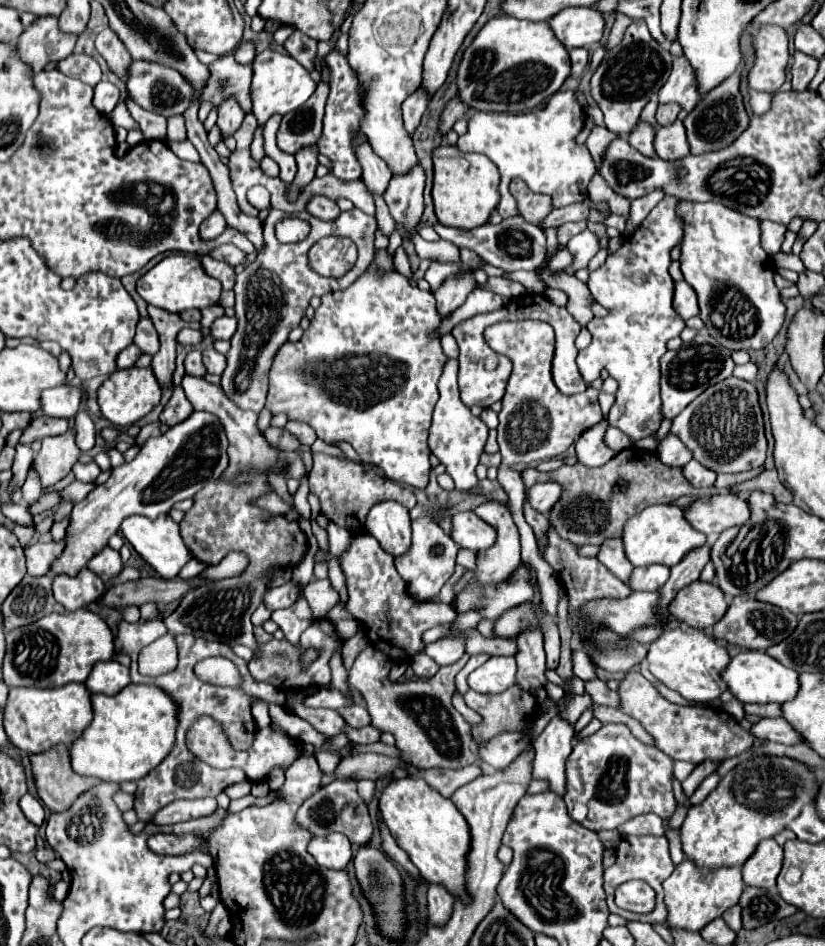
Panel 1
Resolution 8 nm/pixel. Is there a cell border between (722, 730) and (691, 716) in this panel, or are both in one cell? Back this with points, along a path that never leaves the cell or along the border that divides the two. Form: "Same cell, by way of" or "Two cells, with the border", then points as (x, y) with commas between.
Same cell, by way of (708, 720)

